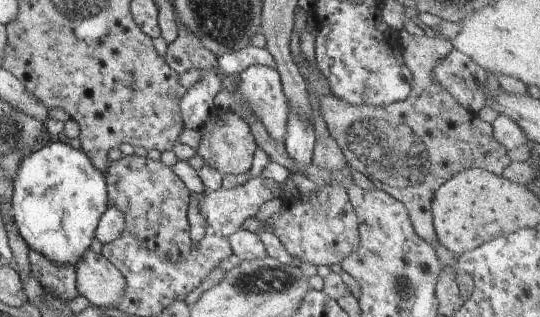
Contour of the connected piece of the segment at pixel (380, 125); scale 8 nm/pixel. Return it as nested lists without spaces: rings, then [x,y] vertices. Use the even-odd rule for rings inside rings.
[[[405,29],[400,31],[399,36],[402,55],[406,66],[413,72],[414,81],[409,96],[405,100],[390,105],[352,105],[332,93],[325,75],[317,67],[309,65],[303,54],[300,59],[303,62],[297,66],[300,73],[306,78],[308,88],[313,90],[319,101],[321,116],[327,124],[330,136],[335,139],[344,154],[346,166],[358,170],[373,181],[377,189],[389,193],[395,200],[403,204],[407,209],[414,231],[424,241],[431,244],[435,250],[439,250],[438,253],[440,254],[442,248],[437,242],[434,224],[432,223],[431,201],[435,191],[455,173],[473,166],[501,175],[503,169],[510,163],[508,150],[497,142],[492,124],[481,121],[476,113],[463,108],[452,97],[451,93],[448,93],[437,81],[433,80],[431,75],[433,68],[453,50],[453,41],[432,36],[416,37],[409,34]]]

